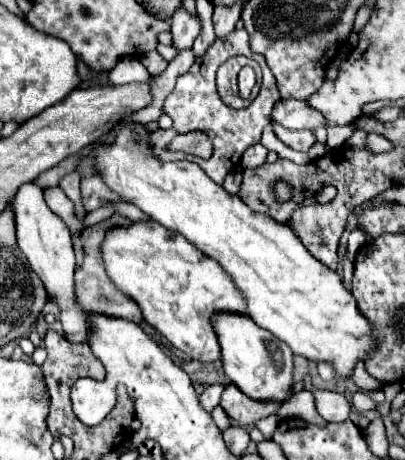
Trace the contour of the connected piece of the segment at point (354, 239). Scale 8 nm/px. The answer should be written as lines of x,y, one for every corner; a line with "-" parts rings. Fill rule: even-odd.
356,228
356,230
350,232
350,236
348,236
348,248
350,248
352,252
356,252
358,246
366,242
366,234
364,234
364,232
366,232
364,228
362,228
362,232
360,232
360,228

